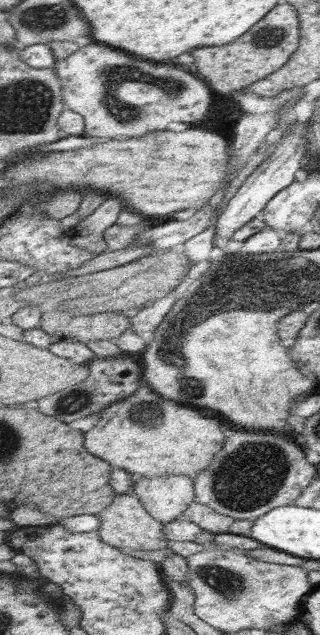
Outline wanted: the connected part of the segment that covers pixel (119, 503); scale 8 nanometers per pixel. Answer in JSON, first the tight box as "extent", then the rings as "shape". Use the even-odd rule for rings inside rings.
{"extent":[98,493,168,551],"shape":[[[122,493],[115,496],[112,506],[98,514],[102,526],[98,529],[100,539],[111,547],[130,548],[136,551],[156,551],[168,547],[165,524],[158,521],[144,508],[142,500],[135,493]]]}

